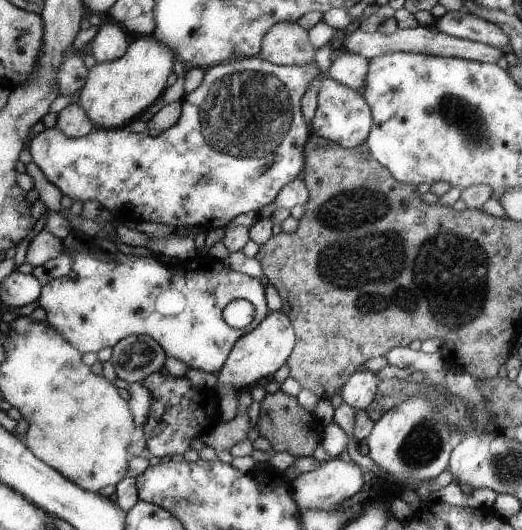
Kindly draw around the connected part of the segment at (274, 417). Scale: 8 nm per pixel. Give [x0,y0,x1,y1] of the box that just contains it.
[254,389,323,457]

